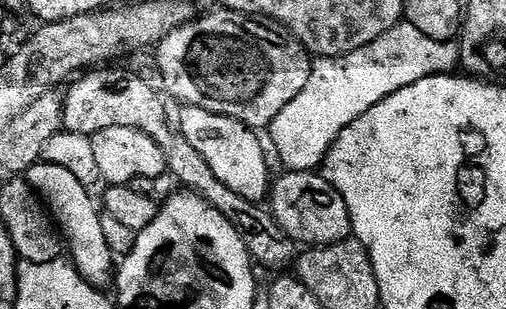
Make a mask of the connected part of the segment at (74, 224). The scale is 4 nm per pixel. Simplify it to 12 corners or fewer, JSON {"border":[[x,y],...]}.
{"border":[[61,162],[25,179],[66,231],[78,271],[115,278],[106,223],[88,185]]}

